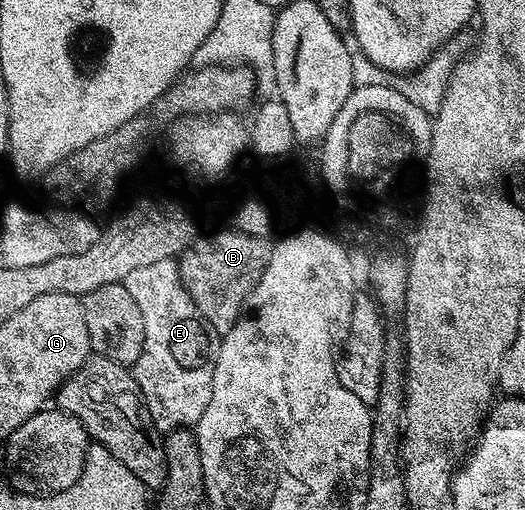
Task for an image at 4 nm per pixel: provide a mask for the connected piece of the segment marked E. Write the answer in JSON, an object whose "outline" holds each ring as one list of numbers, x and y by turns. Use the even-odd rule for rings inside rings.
{"outline":[[175,259,154,262,151,266,133,270,126,274,123,284,126,290,130,290,130,295,142,313,142,326,146,326,142,354,134,366,134,375,148,415,164,434,175,432,177,428,191,429,202,418,202,414,206,414,206,406,210,403,218,347,217,333,208,327,189,298,180,277,179,263]]}

